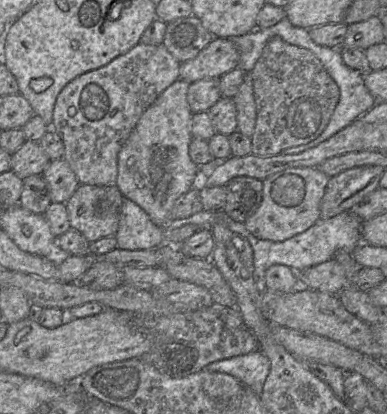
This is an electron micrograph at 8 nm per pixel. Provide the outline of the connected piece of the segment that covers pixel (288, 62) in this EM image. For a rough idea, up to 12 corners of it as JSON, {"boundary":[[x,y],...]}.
{"boundary":[[275,36],[250,75],[253,155],[314,140],[339,89]]}

